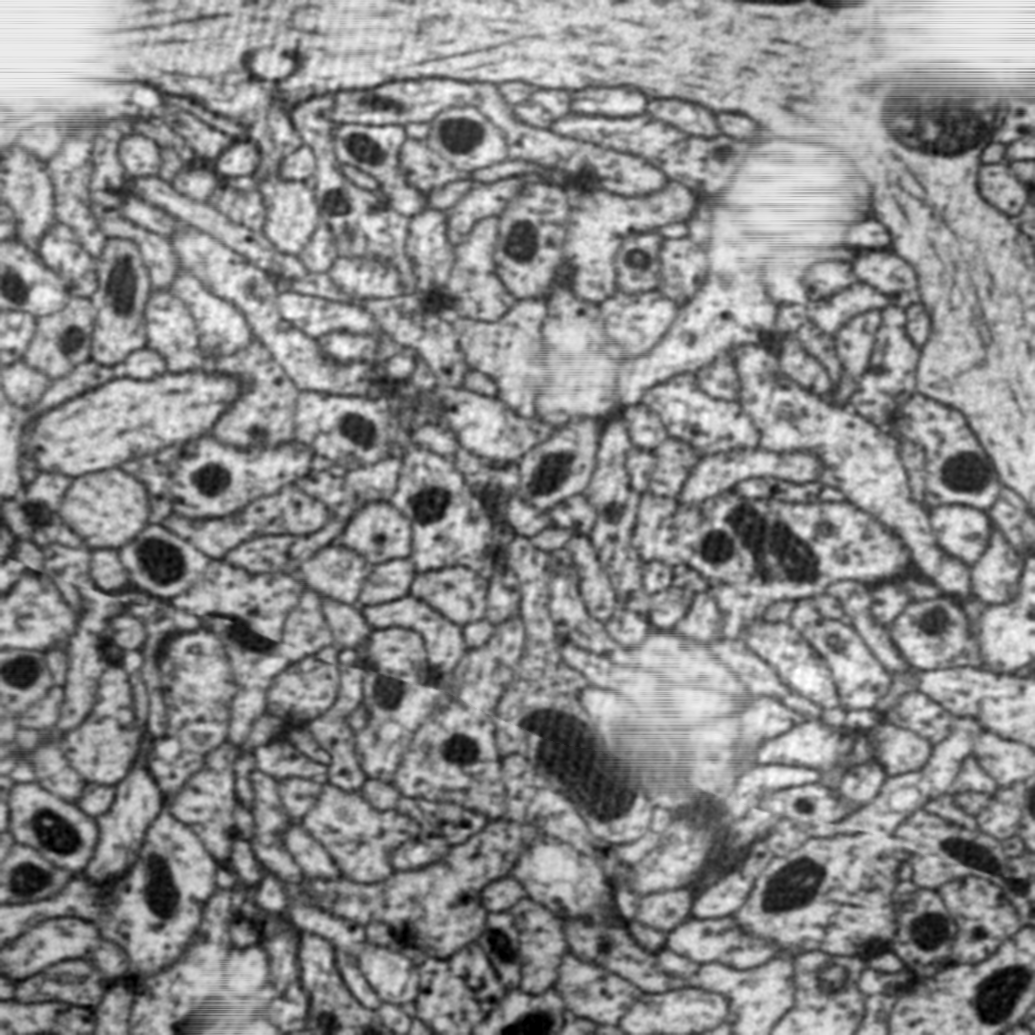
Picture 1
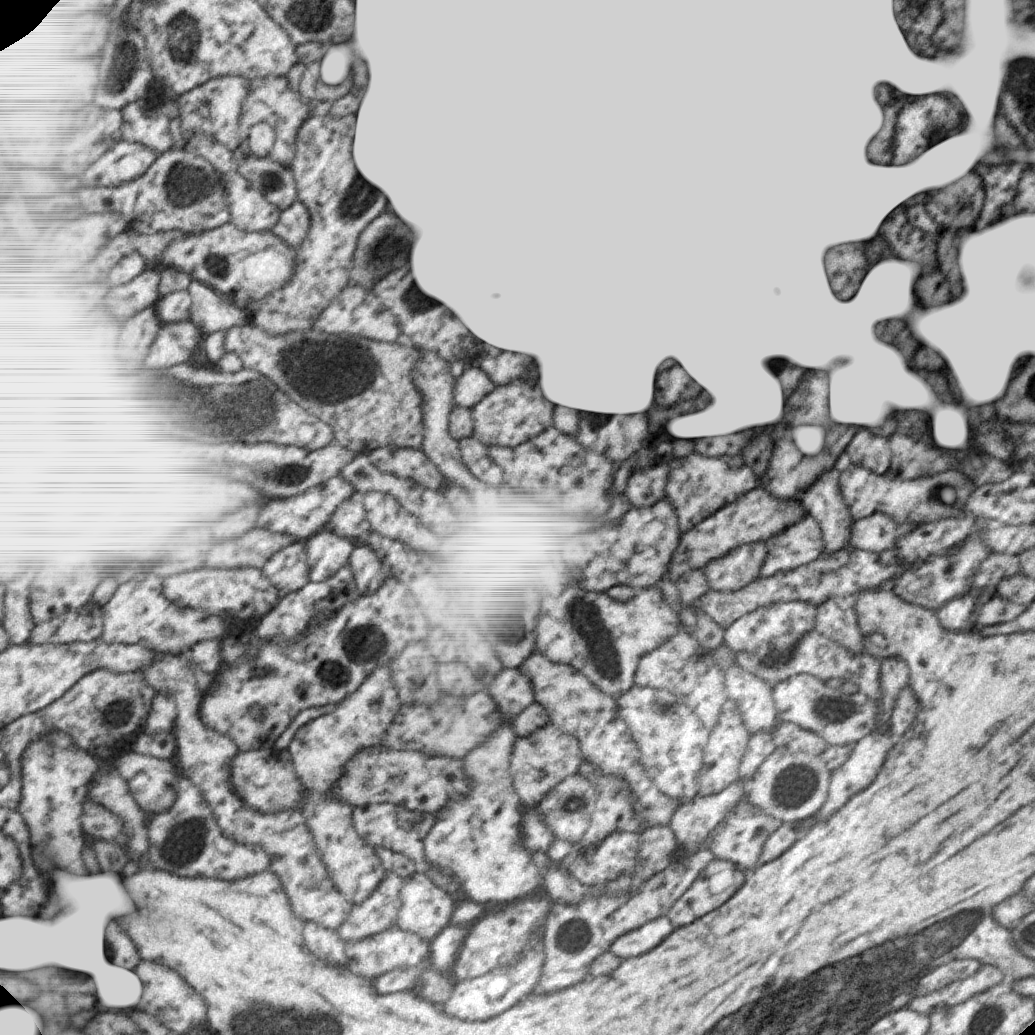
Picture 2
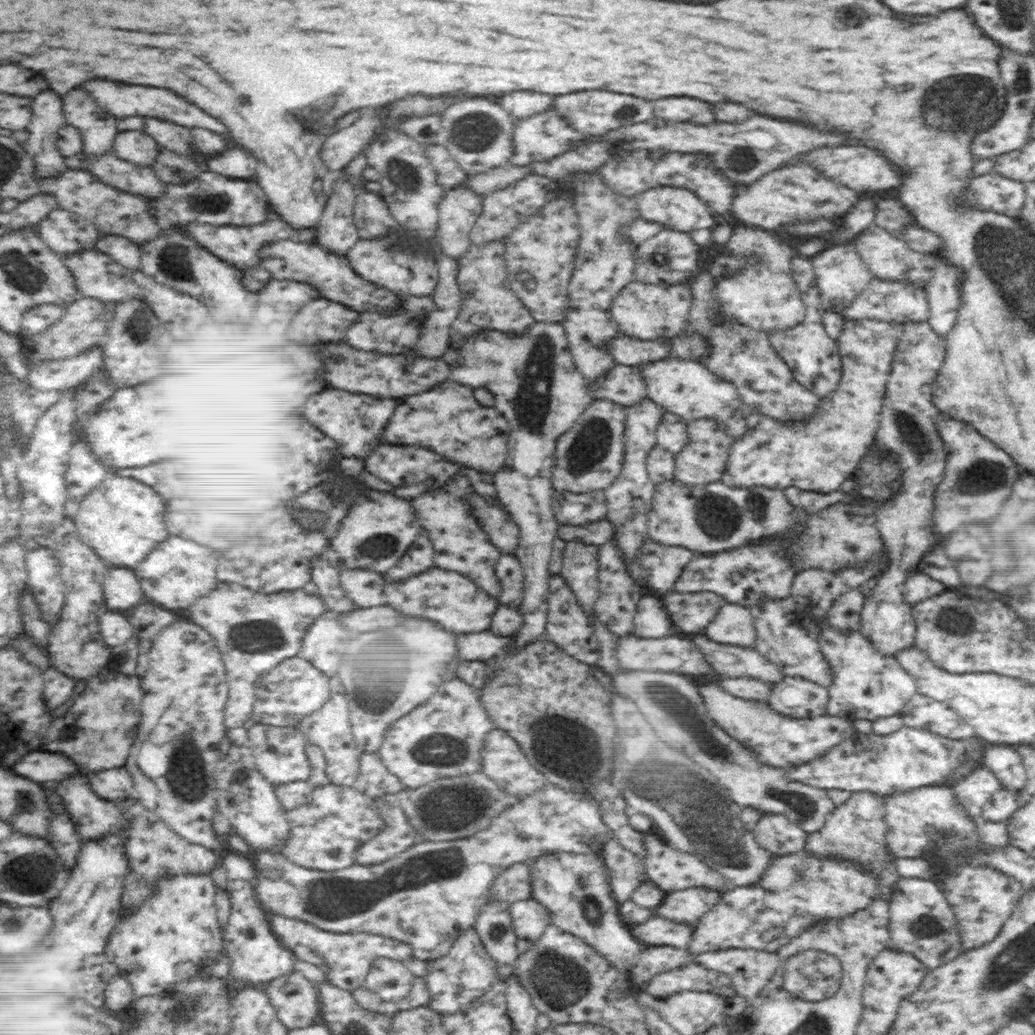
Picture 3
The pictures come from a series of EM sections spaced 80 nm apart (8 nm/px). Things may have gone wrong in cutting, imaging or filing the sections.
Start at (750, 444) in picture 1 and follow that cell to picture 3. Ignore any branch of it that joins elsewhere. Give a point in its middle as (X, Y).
(685, 388)

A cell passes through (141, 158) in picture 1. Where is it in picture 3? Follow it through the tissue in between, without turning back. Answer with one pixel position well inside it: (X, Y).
(137, 147)

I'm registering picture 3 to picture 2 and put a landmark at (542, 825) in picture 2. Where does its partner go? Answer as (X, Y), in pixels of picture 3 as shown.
(694, 265)

